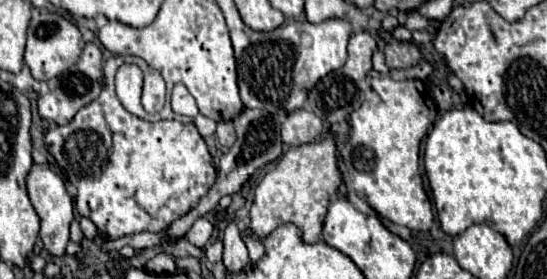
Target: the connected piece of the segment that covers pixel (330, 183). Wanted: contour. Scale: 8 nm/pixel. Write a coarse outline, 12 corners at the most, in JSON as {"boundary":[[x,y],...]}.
{"boundary":[[335,131],[287,149],[261,179],[251,229],[321,239],[343,181]]}

